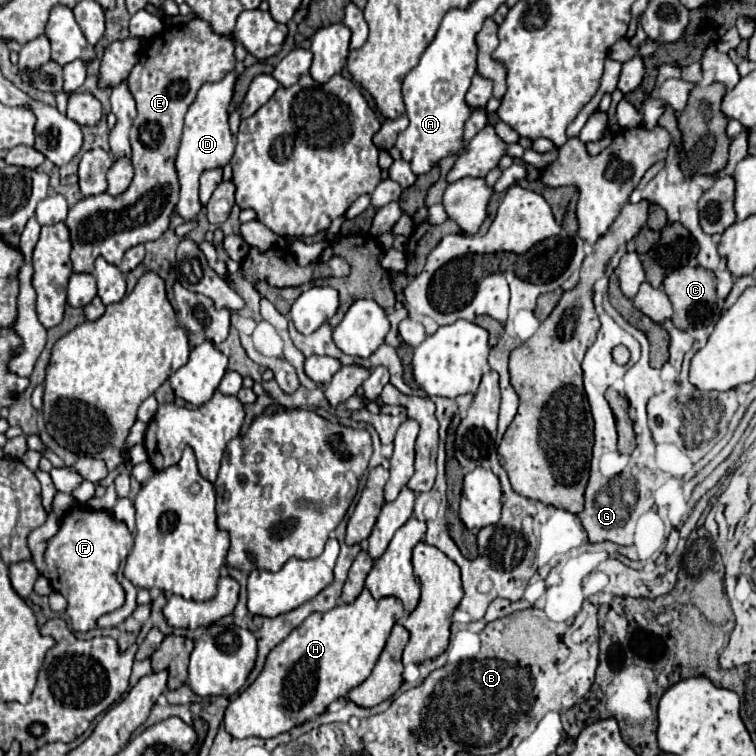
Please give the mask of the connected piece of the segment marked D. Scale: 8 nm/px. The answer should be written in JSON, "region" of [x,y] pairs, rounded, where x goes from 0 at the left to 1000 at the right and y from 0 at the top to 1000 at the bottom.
{"region":[[[302,97],[294,107],[286,110],[270,110],[251,139],[241,173],[238,197],[233,202],[233,226],[238,237],[238,266],[235,266],[235,282],[241,290],[254,292],[267,276],[267,269],[262,263],[262,234],[272,224],[296,221],[310,202],[310,181],[302,168],[302,139],[310,123],[312,112],[312,97]]]}

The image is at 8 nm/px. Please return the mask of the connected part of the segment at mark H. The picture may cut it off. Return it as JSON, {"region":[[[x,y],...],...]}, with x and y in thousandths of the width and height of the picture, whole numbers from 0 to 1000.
{"region":[[[487,779],[468,798],[447,800],[431,811],[413,811],[354,864],[341,898],[302,933],[296,946],[299,967],[312,978],[357,978],[421,948],[439,927],[458,922],[463,911],[487,898],[519,829],[532,816],[534,803],[524,790],[497,795]]]}

